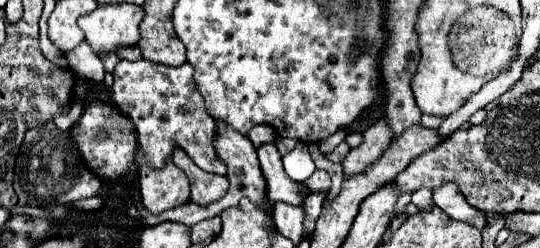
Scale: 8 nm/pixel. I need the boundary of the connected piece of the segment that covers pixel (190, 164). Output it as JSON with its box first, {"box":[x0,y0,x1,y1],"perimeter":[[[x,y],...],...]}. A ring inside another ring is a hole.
{"box":[173,148,229,206],"perimeter":[[[175,148],[173,162],[187,174],[187,180],[191,184],[191,202],[209,206],[217,202],[221,196],[225,196],[229,188],[229,182],[225,180],[225,176],[213,176],[213,174],[201,172],[201,168],[181,148]]]}

